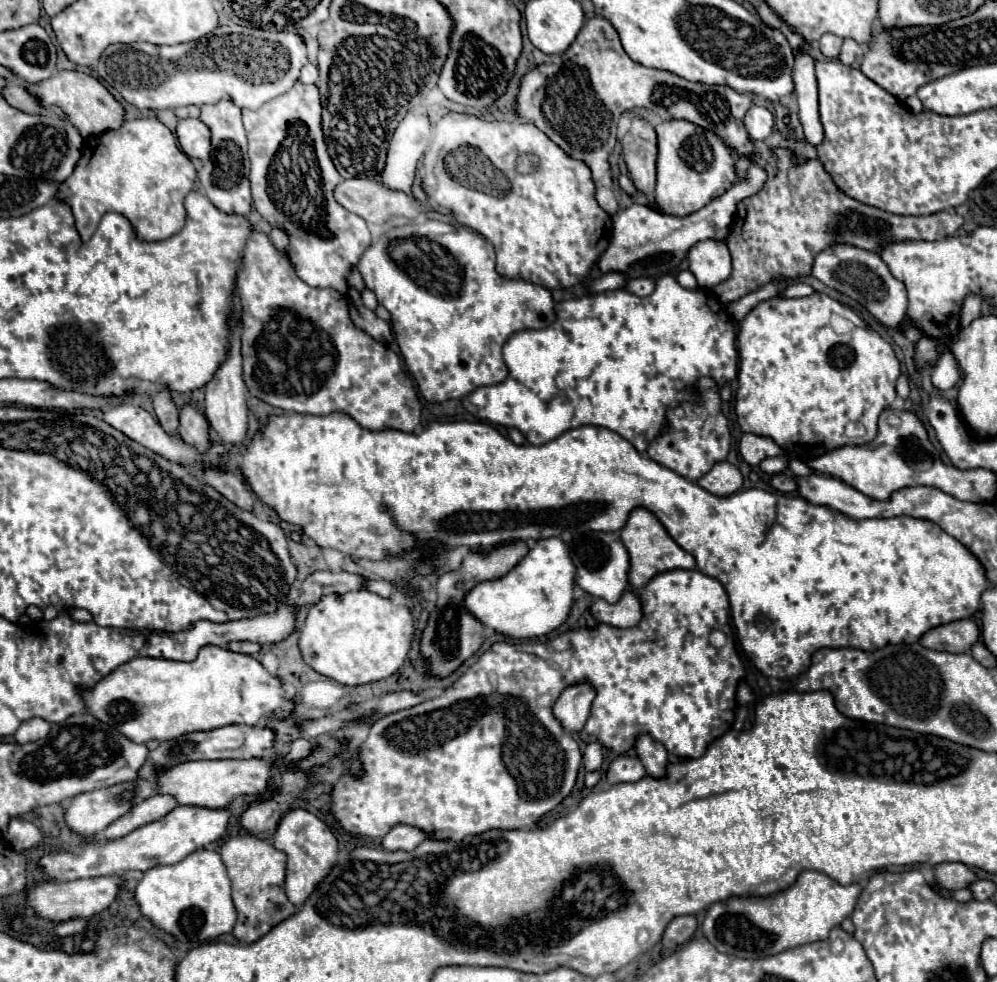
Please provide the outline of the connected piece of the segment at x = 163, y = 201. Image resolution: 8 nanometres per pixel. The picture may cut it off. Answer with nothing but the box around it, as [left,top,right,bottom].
[57,119,197,241]

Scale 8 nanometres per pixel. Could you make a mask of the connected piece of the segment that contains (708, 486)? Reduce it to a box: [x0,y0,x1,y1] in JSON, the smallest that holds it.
[697,461,743,497]

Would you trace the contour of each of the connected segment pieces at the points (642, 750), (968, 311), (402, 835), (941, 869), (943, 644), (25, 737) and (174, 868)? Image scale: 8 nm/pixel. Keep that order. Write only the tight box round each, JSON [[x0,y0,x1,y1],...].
[[635,733,669,777],[961,295,981,327],[383,828,423,851],[935,863,977,889],[919,619,979,653],[15,717,51,743],[135,849,237,945]]

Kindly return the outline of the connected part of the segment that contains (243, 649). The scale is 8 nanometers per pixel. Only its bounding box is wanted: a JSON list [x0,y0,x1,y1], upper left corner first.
[227,641,261,655]

